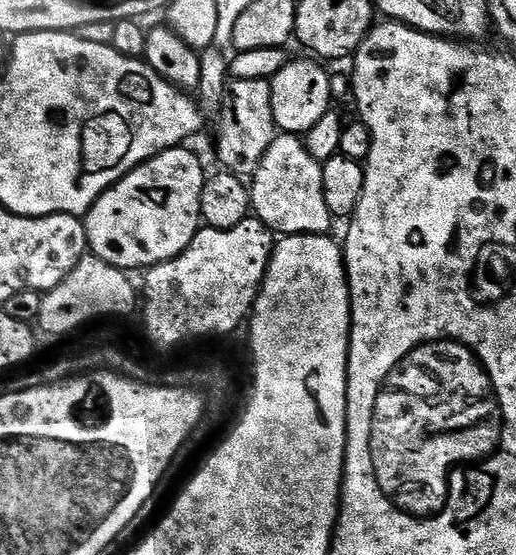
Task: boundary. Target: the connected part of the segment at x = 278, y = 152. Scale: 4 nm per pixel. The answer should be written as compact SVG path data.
M278 133L273 143L267 148L257 165L257 173L251 178L251 210L270 230L281 236L290 234L323 234L328 235L329 229L335 225L334 219L327 208L327 200L323 200L322 163L307 152L304 141L298 135Z

